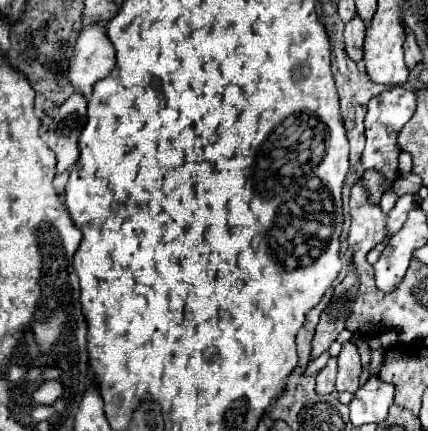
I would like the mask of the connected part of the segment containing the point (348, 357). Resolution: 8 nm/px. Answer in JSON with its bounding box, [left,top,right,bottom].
[336,343,362,393]

